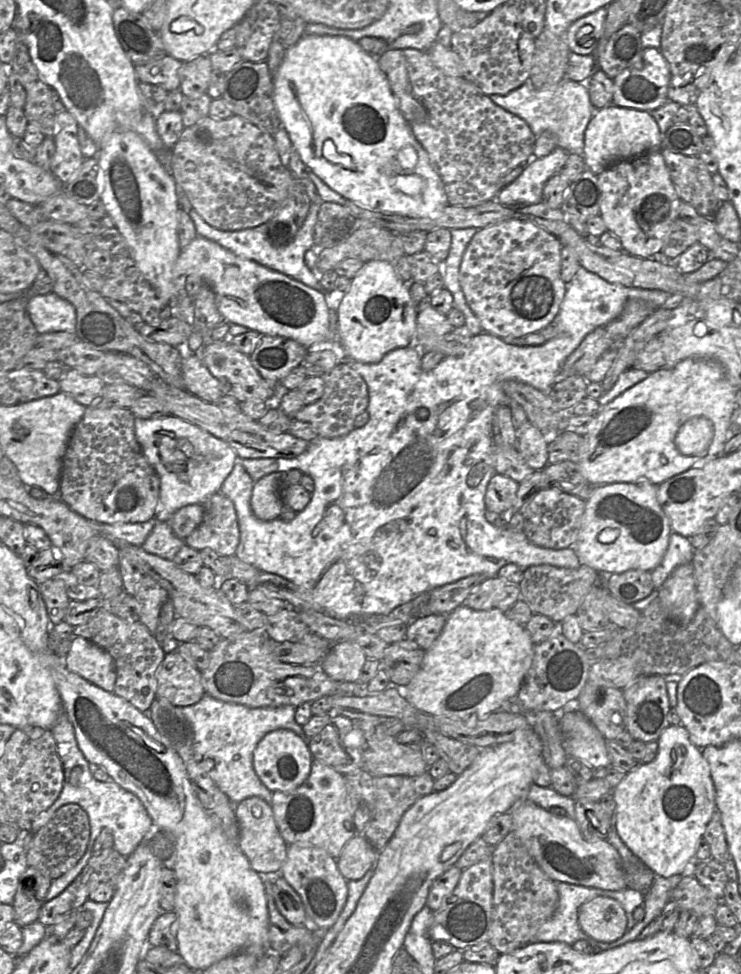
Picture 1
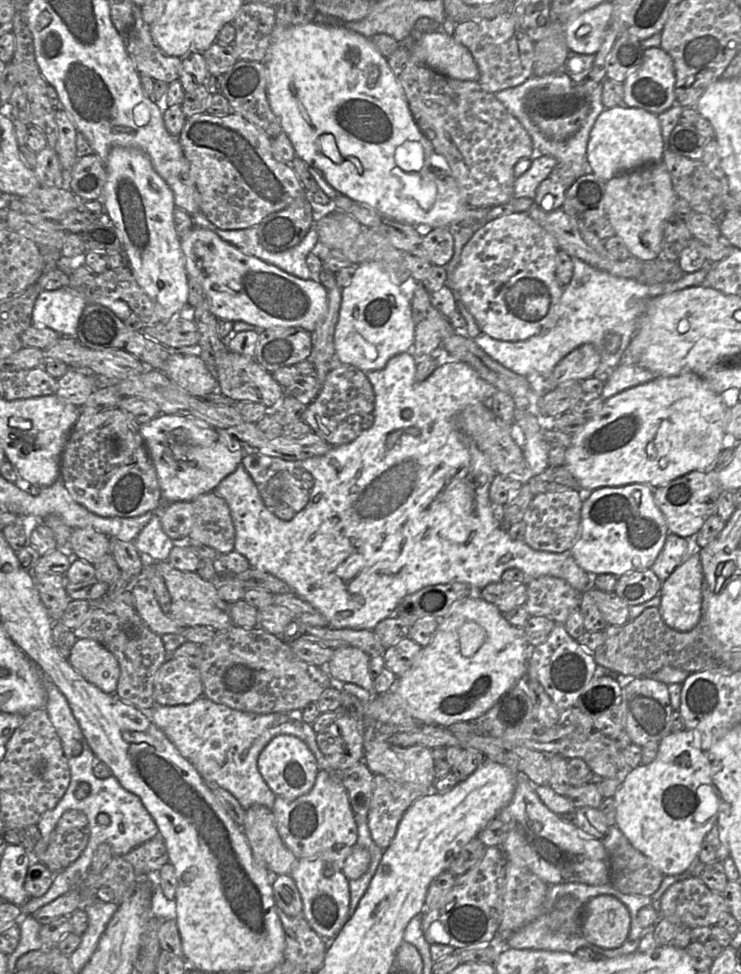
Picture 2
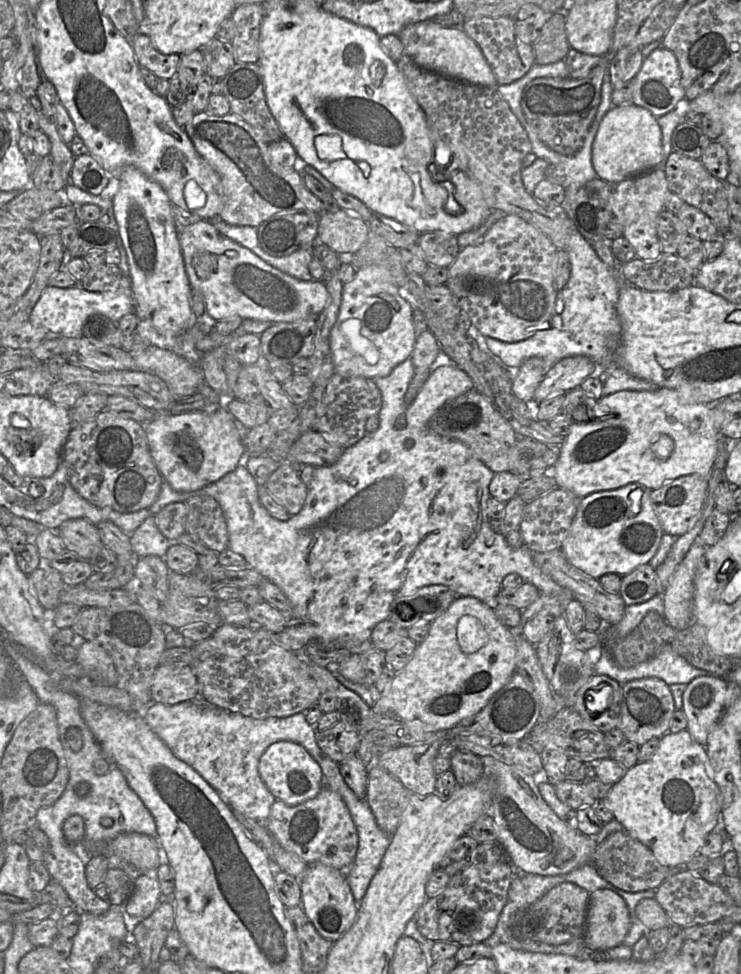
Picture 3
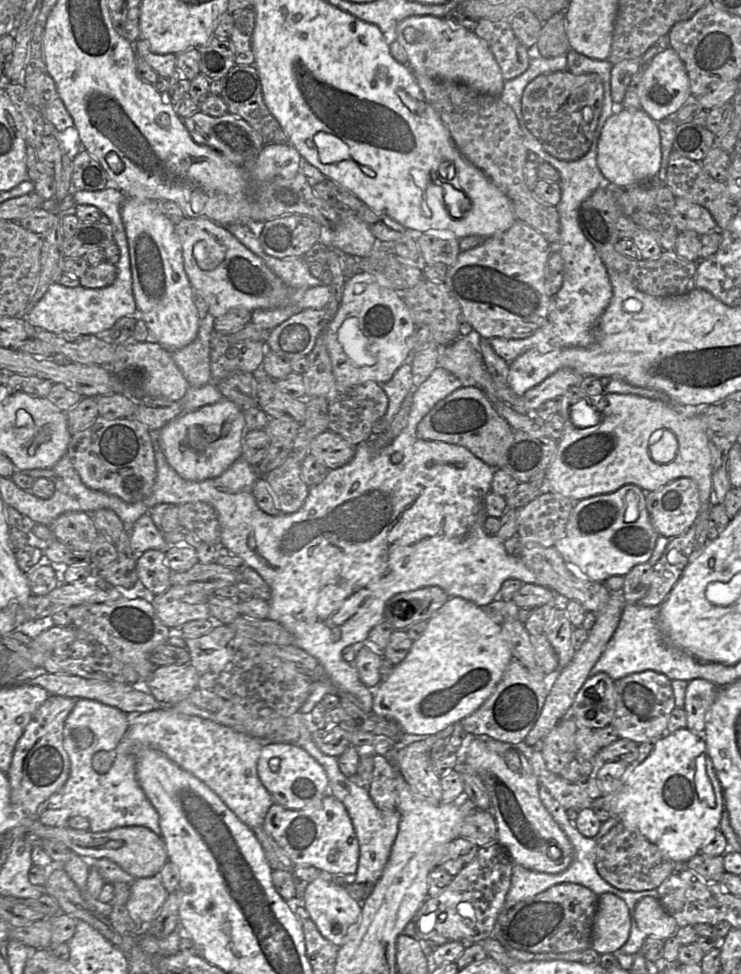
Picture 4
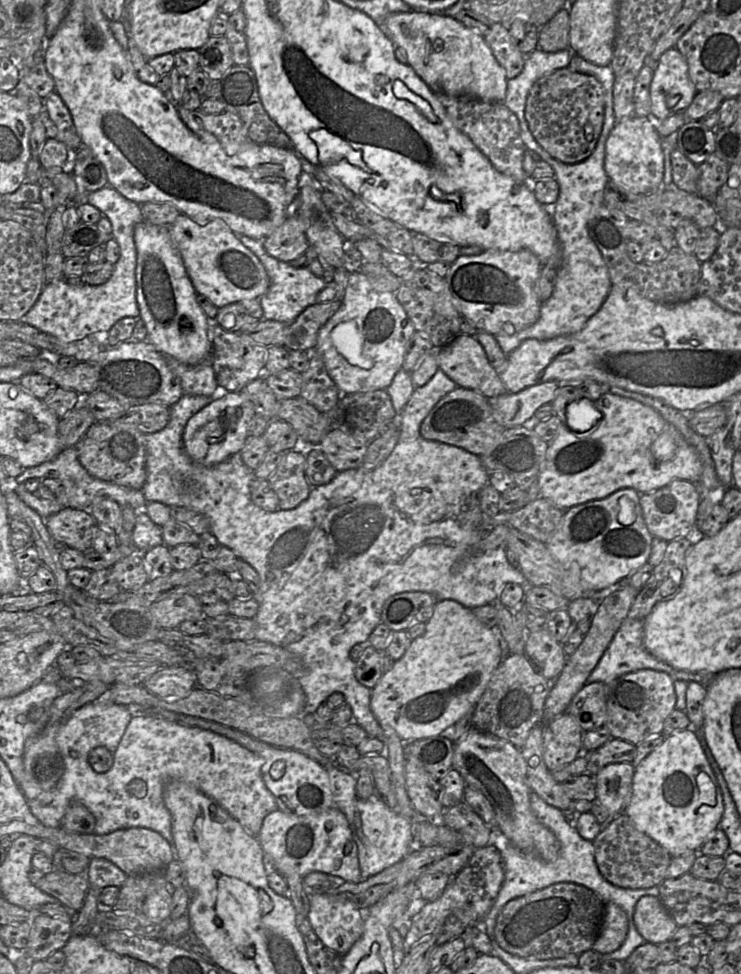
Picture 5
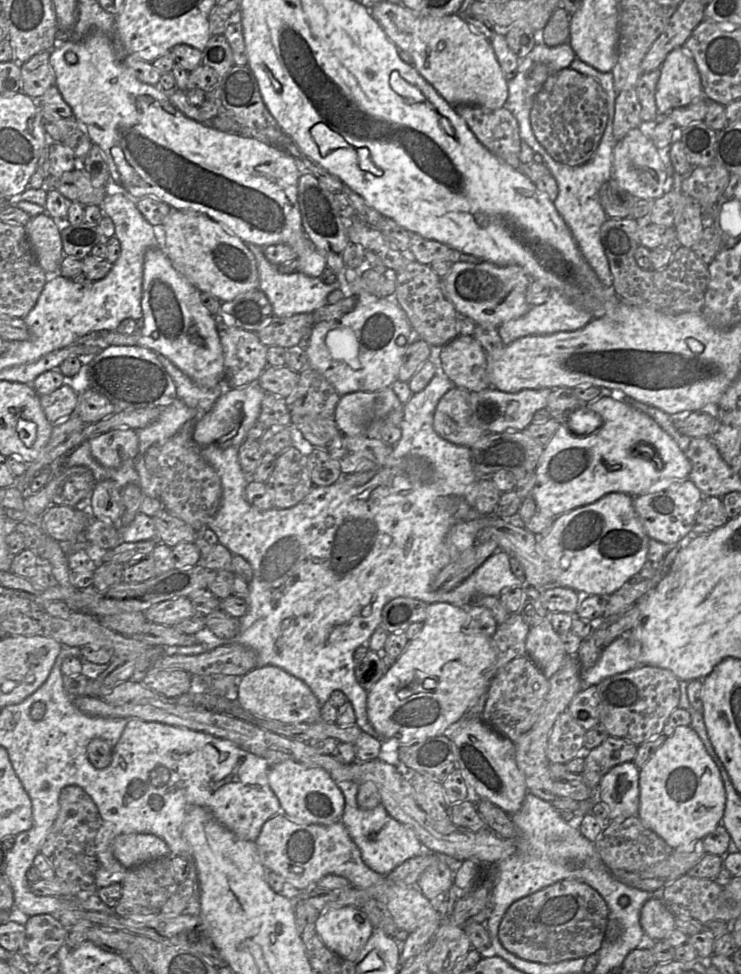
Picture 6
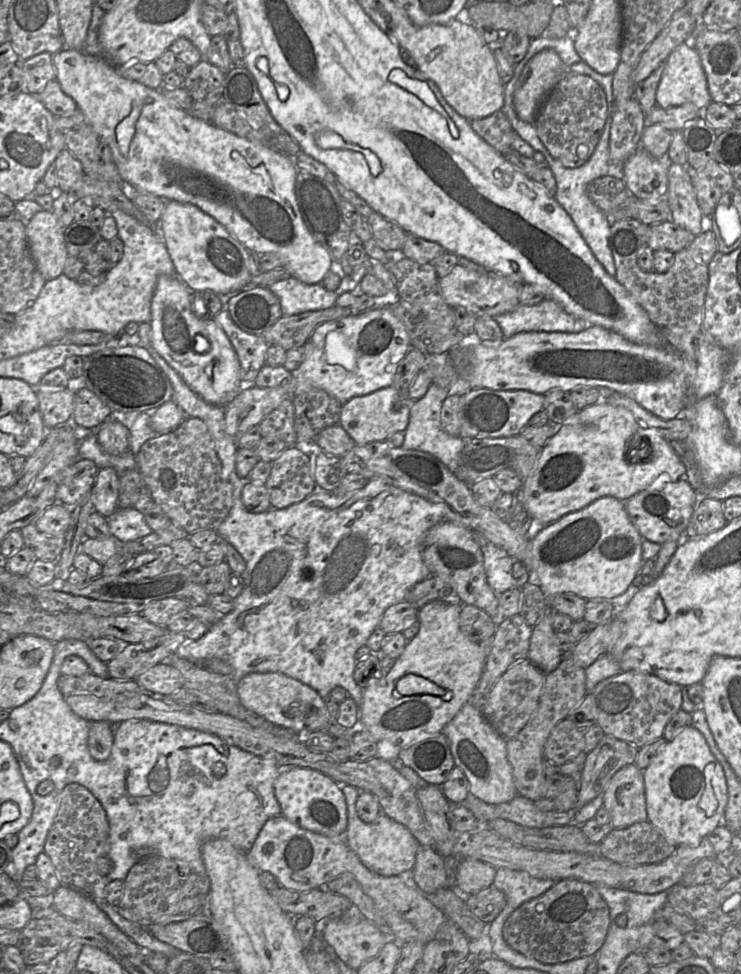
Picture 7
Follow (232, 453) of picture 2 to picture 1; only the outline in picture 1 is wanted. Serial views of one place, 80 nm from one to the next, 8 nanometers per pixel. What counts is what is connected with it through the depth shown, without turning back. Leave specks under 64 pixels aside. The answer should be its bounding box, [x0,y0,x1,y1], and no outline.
[134,415,239,522]

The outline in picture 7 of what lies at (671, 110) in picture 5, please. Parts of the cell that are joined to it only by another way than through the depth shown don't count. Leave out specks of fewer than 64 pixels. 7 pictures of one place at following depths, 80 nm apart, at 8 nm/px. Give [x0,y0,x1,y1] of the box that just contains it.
[655,43,712,110]

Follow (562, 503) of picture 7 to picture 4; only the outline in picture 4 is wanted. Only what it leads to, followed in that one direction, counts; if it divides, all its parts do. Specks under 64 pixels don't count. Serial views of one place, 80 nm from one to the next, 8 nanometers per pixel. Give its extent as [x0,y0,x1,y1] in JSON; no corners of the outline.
[545,393,717,561]

